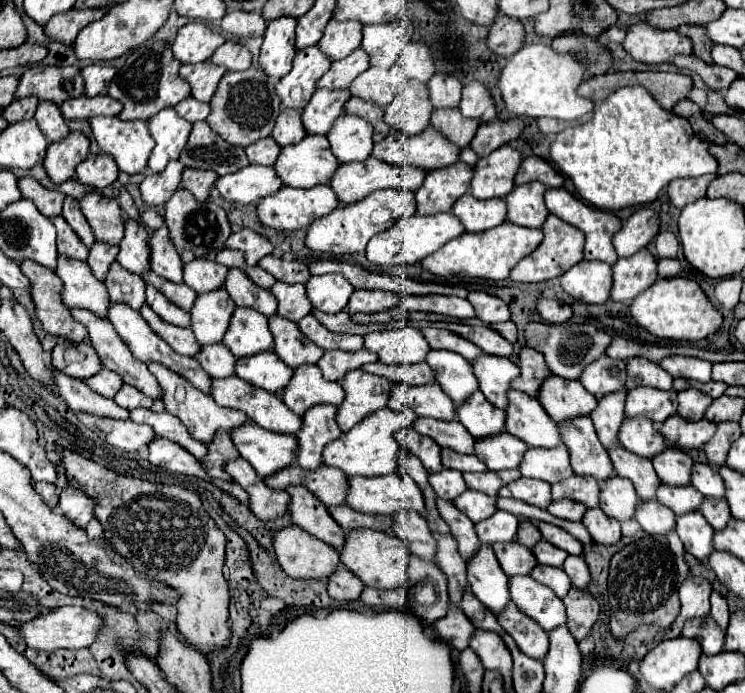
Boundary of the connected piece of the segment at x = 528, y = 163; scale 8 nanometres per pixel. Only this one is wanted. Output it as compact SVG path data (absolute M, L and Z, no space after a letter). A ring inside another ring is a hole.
M530 155L520 165L520 171L516 175L516 185L524 185L530 181L540 181L546 187L562 187L564 177L548 161L540 159L536 155ZM542 179L554 179L554 181L542 181Z

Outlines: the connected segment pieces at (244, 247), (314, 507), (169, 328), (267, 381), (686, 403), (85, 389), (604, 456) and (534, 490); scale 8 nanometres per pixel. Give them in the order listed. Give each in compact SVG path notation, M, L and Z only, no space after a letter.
M240 229L232 233L226 241L226 247L242 251L248 265L256 265L264 255L270 255L274 249L274 245L266 237L254 233L252 229Z
M290 485L286 491L290 495L288 515L292 523L340 551L344 541L344 531L328 515L328 509L322 505L322 501L318 501L318 497L314 497L306 489L306 485Z
M146 303L142 305L140 315L148 321L148 325L154 329L154 333L158 333L176 353L190 355L190 357L194 353L198 353L200 343L196 341L196 337L194 337L190 327L176 327L176 325L170 325L166 321L162 321Z
M262 351L256 355L240 357L236 359L234 371L244 381L270 393L280 393L292 377L292 369L282 363L274 351Z
M698 389L680 391L678 393L678 415L682 415L688 421L698 421L704 417L710 403L712 403L712 397L706 393L700 393Z
M48 361L48 369L52 371L52 379L58 387L58 395L66 401L66 405L72 411L76 411L76 413L86 411L86 413L94 413L98 417L128 419L128 411L122 409L120 405L116 405L114 399L106 399L106 397L98 395L96 391L92 391L84 381L60 373L56 367L52 367L50 361Z
M576 417L560 425L562 443L570 451L570 463L574 473L592 475L600 483L614 475L612 461L596 437L590 417Z
M520 477L518 481L512 481L510 485L502 487L498 491L498 497L520 499L520 501L536 505L540 509L546 509L546 505L552 501L552 497L550 497L550 485L546 481L526 479L526 477Z

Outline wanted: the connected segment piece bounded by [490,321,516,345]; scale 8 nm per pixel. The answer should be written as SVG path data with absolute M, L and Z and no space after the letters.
M504 321L504 323L492 323L492 329L496 329L504 339L508 339L512 345L516 343L516 325L512 321Z

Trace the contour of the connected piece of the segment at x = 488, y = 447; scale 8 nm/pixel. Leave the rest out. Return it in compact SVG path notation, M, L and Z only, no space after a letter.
M498 433L494 437L484 437L482 441L476 441L474 453L476 457L486 463L490 471L502 471L502 469L514 469L520 465L524 451L528 445L520 441L518 437L510 433Z

